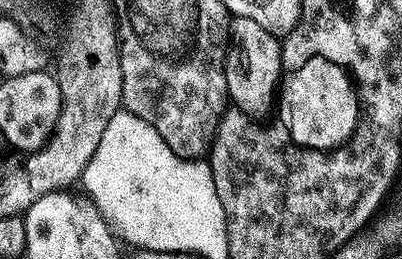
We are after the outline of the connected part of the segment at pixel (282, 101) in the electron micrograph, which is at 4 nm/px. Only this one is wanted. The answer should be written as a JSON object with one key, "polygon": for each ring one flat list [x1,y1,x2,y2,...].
{"polygon":[[307,58,283,77,278,92,278,118,292,126,296,140,310,146,332,146,348,134,354,122,354,98,342,77,337,65]]}

